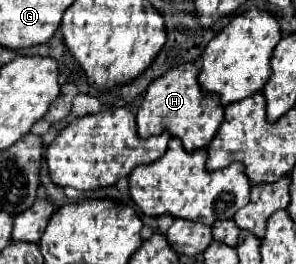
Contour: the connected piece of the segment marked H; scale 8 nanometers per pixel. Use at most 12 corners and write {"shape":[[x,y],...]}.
{"shape":[[195,64],[157,78],[137,112],[139,138],[169,132],[207,148],[223,106]]}

